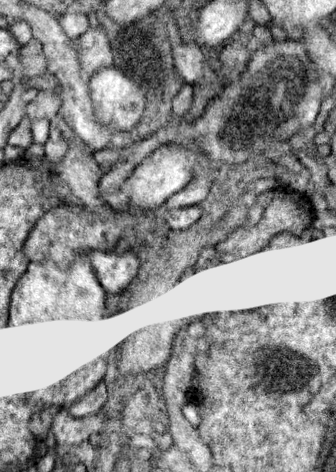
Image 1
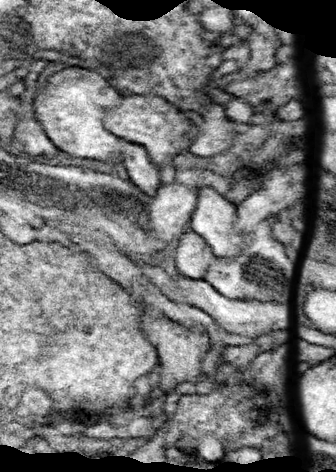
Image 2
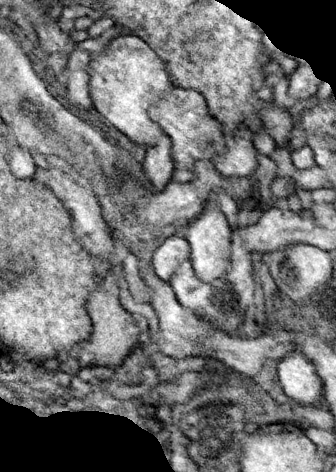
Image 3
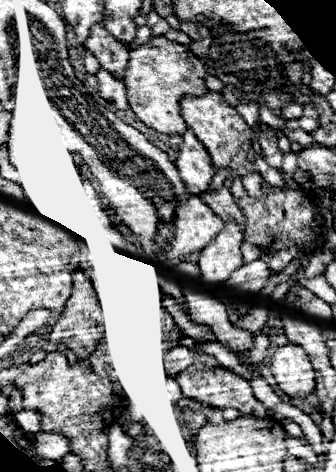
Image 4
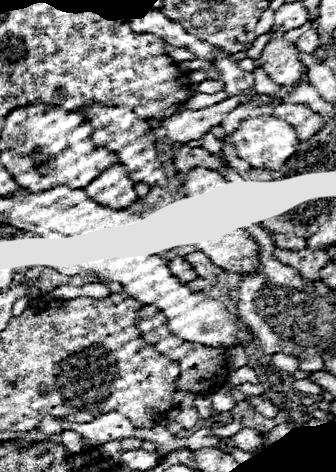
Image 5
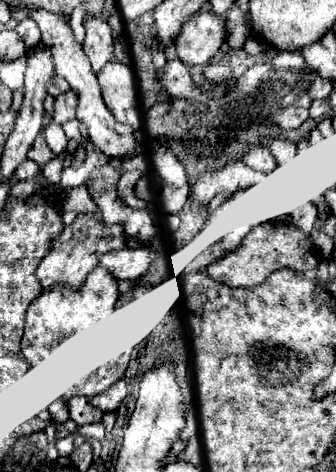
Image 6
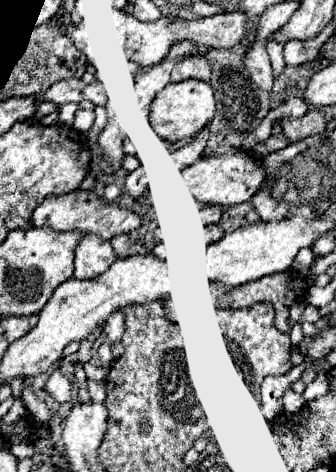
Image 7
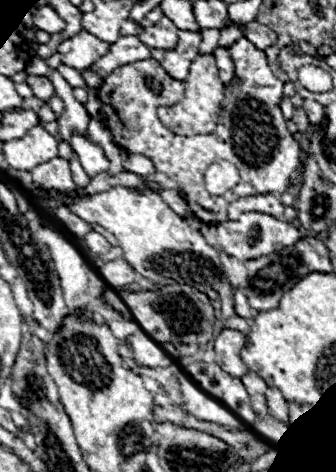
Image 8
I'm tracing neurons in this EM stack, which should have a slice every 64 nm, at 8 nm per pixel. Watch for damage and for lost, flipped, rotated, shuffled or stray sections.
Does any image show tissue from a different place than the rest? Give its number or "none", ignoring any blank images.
8

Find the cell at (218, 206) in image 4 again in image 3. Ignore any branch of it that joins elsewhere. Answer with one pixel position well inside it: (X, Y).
(230, 206)

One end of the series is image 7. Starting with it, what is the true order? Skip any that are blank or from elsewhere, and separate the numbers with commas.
7, 5, 1, 6, 3, 2, 4

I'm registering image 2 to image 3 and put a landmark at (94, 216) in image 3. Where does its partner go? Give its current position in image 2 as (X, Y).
(107, 248)

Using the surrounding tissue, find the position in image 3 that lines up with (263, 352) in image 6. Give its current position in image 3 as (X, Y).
(26, 267)

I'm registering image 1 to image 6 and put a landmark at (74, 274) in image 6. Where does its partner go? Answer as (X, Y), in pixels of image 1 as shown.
(57, 265)

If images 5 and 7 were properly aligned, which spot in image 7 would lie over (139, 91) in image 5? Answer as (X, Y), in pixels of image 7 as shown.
(43, 175)

